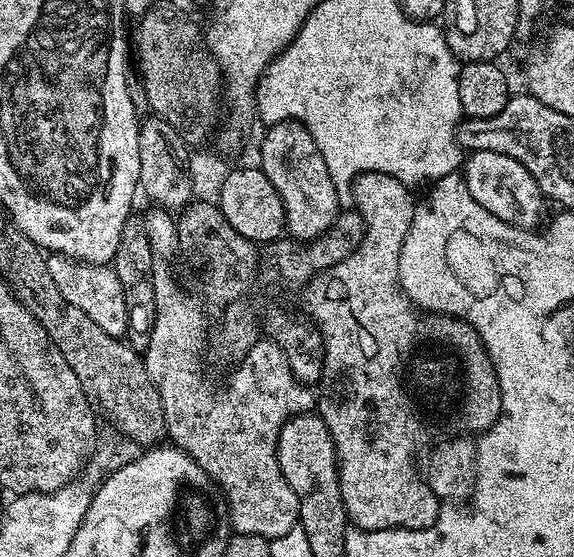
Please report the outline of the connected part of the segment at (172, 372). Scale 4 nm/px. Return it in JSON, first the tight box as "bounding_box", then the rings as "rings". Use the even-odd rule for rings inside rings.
{"bounding_box":[143,235,315,541],"rings":[[[172,235],[153,236],[153,281],[155,282],[155,326],[149,335],[149,344],[145,347],[143,359],[147,366],[147,374],[151,378],[151,382],[155,386],[155,390],[159,390],[159,398],[163,402],[163,418],[165,419],[165,431],[168,439],[172,441],[176,447],[182,452],[186,452],[189,457],[200,466],[210,478],[217,483],[221,490],[222,496],[229,503],[229,523],[234,533],[242,532],[243,534],[255,534],[262,536],[267,541],[279,538],[283,534],[287,534],[287,530],[298,527],[299,517],[297,515],[297,495],[295,490],[291,490],[291,486],[287,486],[287,478],[283,478],[283,470],[279,470],[279,462],[277,461],[277,439],[281,433],[281,427],[292,418],[299,416],[302,412],[310,411],[315,404],[315,392],[312,387],[301,384],[295,378],[295,374],[291,374],[291,366],[287,366],[287,358],[283,355],[283,350],[279,350],[279,346],[275,346],[275,342],[271,342],[268,338],[262,338],[252,347],[247,355],[240,357],[237,369],[229,376],[229,381],[222,388],[213,388],[209,392],[209,380],[205,377],[205,364],[199,357],[193,356],[193,344],[197,344],[201,340],[201,316],[197,311],[200,310],[202,301],[192,296],[179,281],[173,277],[173,252],[175,253],[175,240]]]}

